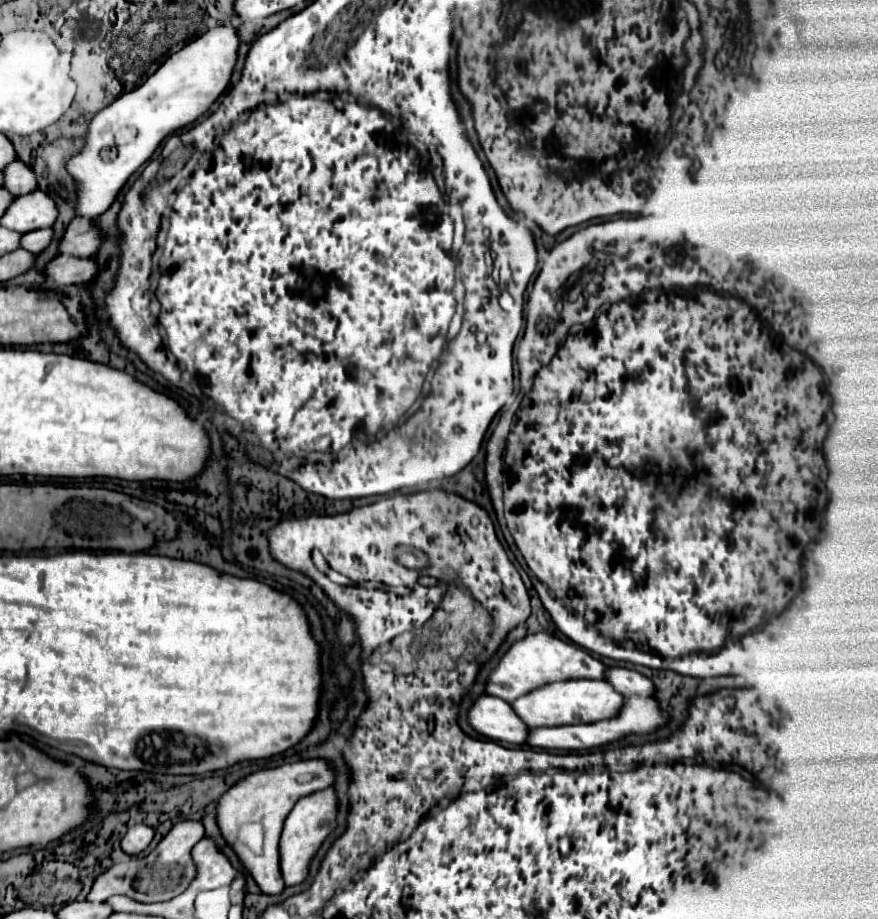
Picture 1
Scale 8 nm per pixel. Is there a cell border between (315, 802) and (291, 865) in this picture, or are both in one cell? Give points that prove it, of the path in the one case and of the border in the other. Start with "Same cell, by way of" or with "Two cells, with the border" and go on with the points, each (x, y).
Same cell, by way of (311, 838), (290, 862)

